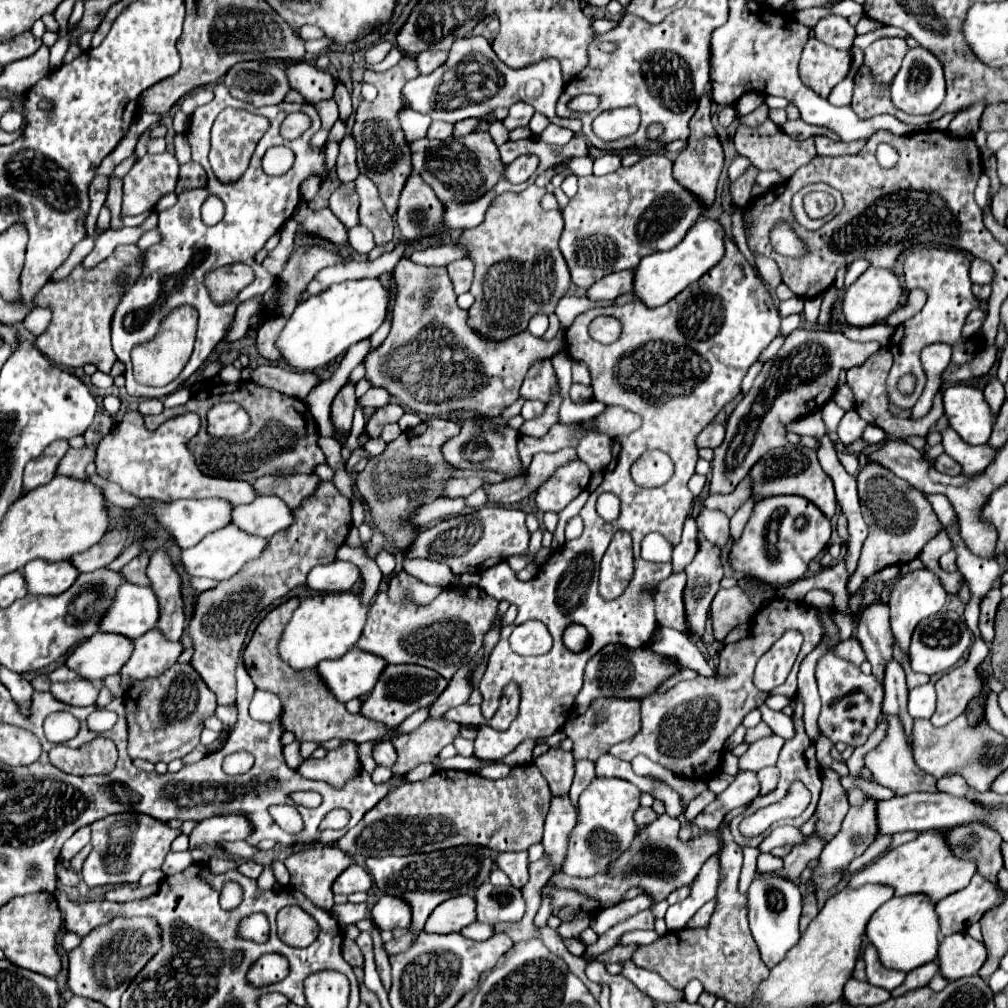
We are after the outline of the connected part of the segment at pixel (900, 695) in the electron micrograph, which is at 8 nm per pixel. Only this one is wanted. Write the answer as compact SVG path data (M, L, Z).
M889 662L887 670L885 670L885 700L883 700L883 712L885 714L899 714L903 728L907 732L907 736L911 738L911 726L913 726L913 718L907 712L907 684L905 684L905 672L901 668L899 662Z

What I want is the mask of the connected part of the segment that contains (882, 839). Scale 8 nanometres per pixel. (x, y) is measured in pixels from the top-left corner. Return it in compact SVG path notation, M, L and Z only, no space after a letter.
M879 835L876 840L863 852L863 856L857 858L857 870L861 870L863 866L867 866L871 860L875 860L881 853L883 853L891 842L889 835Z

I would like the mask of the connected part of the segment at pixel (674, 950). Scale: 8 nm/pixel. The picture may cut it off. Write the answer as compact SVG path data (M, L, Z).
M735 810L729 812L721 830L721 864L725 868L725 876L717 892L717 908L711 916L711 922L705 928L681 928L677 932L667 932L649 946L637 946L633 952L633 962L641 968L661 974L677 990L683 990L689 980L699 980L705 992L725 998L733 1006L745 1006L749 1000L753 1000L757 986L761 980L765 980L765 976L769 976L769 970L763 966L759 948L747 924L747 896L739 894L737 890L743 852L729 832L729 822L735 816Z

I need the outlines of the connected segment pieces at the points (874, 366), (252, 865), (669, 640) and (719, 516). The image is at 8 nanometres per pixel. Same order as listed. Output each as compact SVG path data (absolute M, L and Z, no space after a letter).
M881 348L881 352L873 354L873 358L867 360L863 366L847 370L847 384L851 386L853 396L855 396L855 410L857 410L857 414L865 422L883 428L887 436L913 436L913 434L927 436L929 430L931 430L931 426L935 426L937 420L943 416L943 412L941 412L941 392L935 396L935 406L931 408L931 412L925 418L913 422L909 418L897 418L897 416L893 416L889 412L889 400L887 400L887 392L885 392L885 380L887 380L891 364L893 364L893 358L889 356L889 350Z
M249 860L249 862L243 862L243 864L239 864L239 868L237 868L241 874L245 874L245 876L249 876L249 878L257 878L259 874L261 874L261 870L263 870L263 866L261 864L257 864L257 862L253 862L253 860Z
M659 628L653 642L651 642L651 650L655 654L661 654L665 658L677 660L681 666L695 670L701 676L713 676L715 668L711 668L705 660L705 656L699 652L699 648L695 646L693 640L689 640L687 636L683 636L677 630L671 628Z
M703 508L697 518L697 526L711 544L721 548L729 542L729 518L721 510Z

